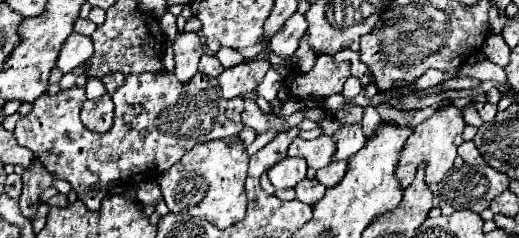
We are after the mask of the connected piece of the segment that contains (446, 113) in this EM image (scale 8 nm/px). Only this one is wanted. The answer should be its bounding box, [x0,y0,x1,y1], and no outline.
[397,104,465,188]

